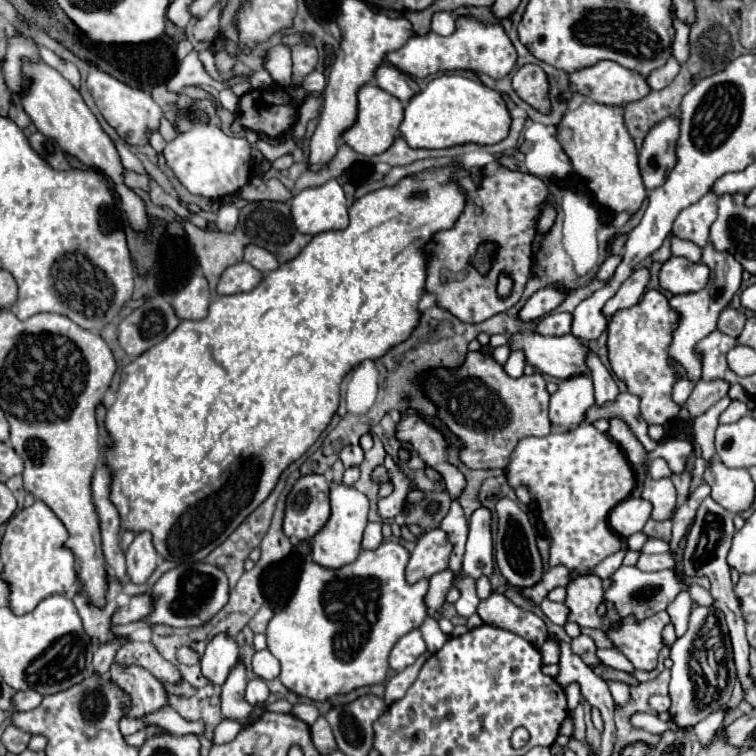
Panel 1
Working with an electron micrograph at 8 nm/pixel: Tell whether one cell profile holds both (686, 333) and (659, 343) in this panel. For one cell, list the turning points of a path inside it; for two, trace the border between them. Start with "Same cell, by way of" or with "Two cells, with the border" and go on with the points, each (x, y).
Two cells, with the border (669, 300), (671, 308), (679, 315), (679, 325), (673, 332), (669, 356), (672, 361), (678, 362), (683, 366), (685, 376)

